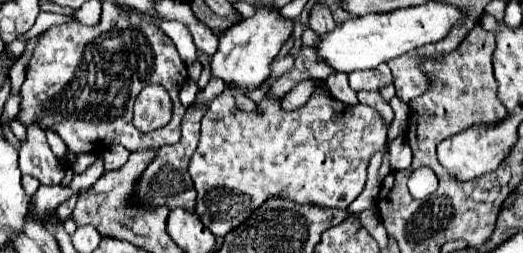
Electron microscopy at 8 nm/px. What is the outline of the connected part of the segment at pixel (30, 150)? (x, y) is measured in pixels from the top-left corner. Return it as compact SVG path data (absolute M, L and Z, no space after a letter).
M35 122L27 124L25 128L27 128L27 138L21 142L19 148L21 172L37 178L41 184L59 184L65 170L63 166L59 166L57 156L51 152L45 132Z

